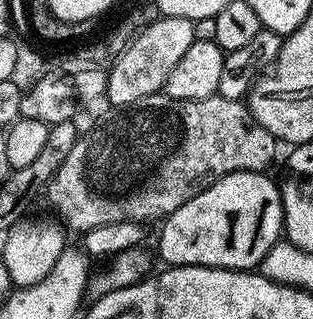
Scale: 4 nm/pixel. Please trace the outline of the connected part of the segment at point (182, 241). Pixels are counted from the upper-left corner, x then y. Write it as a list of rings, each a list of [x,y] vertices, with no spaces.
[[[232,172],[219,176],[217,181],[209,184],[195,198],[183,202],[179,210],[164,217],[161,237],[157,248],[169,266],[198,264],[204,268],[235,268],[253,270],[271,250],[273,244],[283,236],[283,217],[281,215],[281,189],[278,181],[272,180],[265,172]]]

